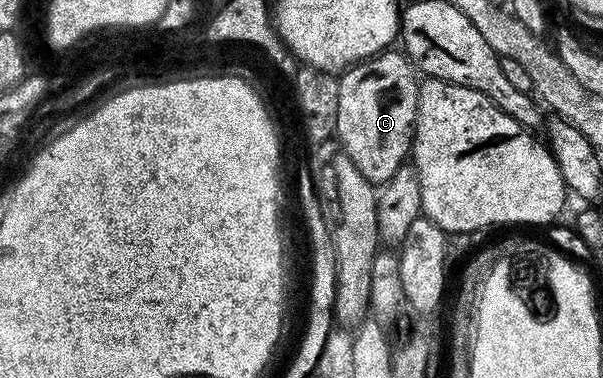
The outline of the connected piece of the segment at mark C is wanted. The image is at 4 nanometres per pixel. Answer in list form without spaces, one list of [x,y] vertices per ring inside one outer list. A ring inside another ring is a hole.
[[[386,51],[368,57],[366,61],[359,61],[350,65],[344,73],[340,74],[337,86],[339,87],[339,111],[337,112],[337,127],[335,137],[341,140],[340,152],[346,153],[359,167],[359,171],[374,187],[380,187],[399,171],[399,167],[406,164],[411,150],[415,144],[413,128],[419,125],[418,120],[418,94],[419,80],[415,66],[404,52]]]

